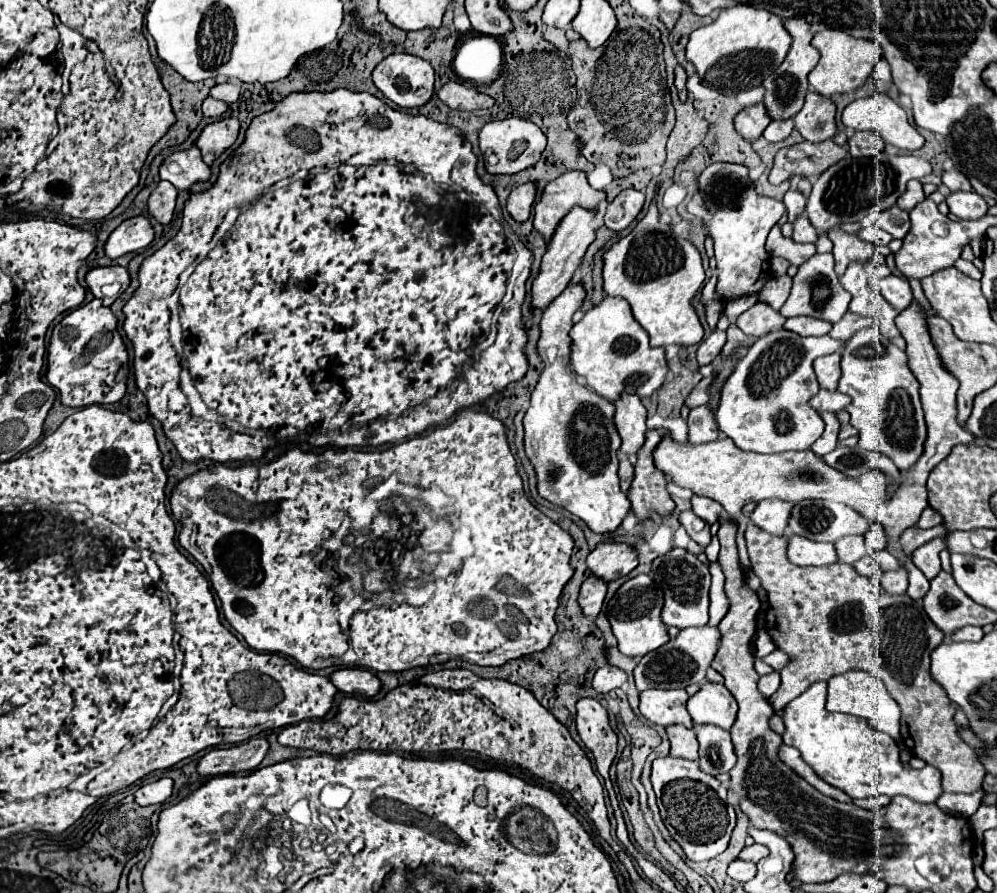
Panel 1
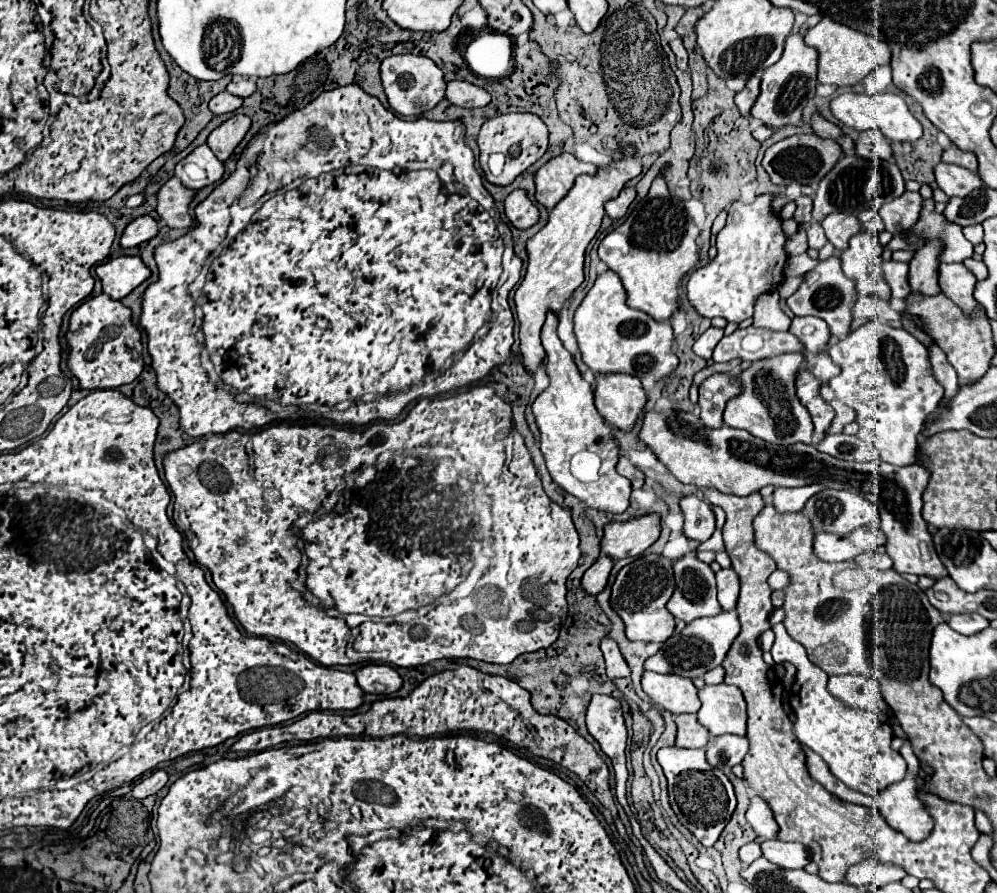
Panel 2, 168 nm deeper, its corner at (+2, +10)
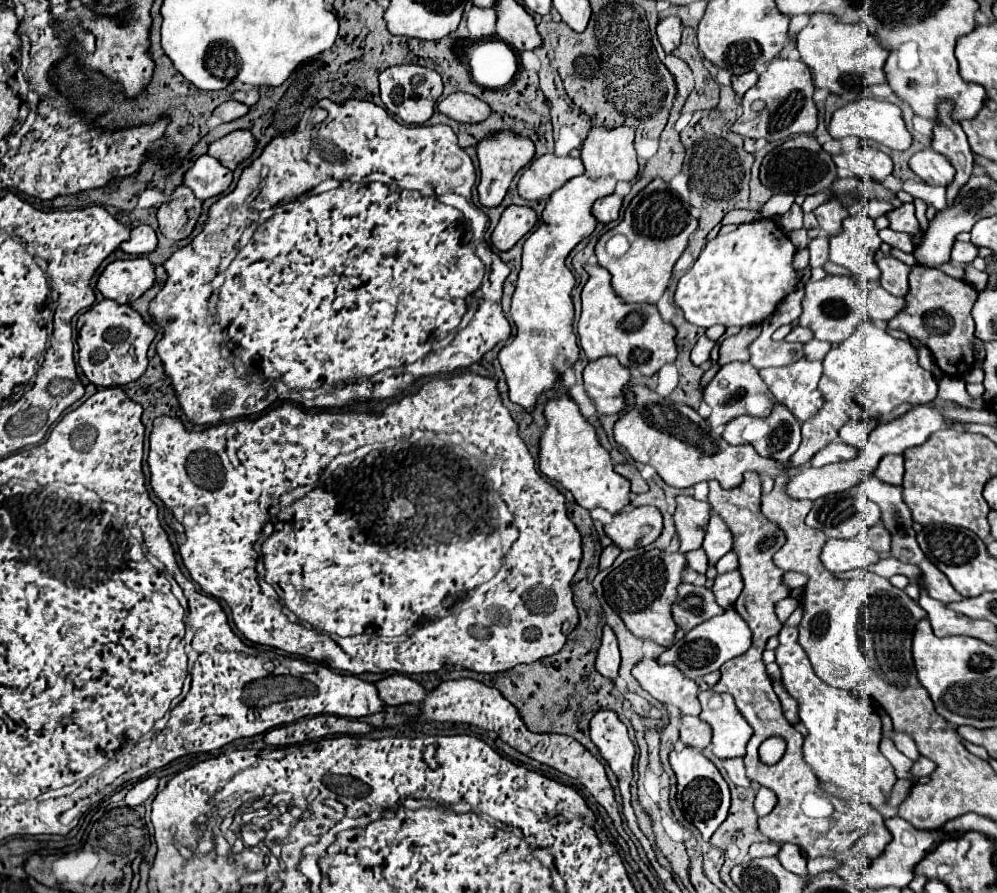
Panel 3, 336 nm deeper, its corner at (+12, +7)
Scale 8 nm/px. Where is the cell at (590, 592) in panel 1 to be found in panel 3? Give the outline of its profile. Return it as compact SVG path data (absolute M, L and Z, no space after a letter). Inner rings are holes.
M608 545L600 555L600 569L606 569L614 563L614 559L620 555L620 549L616 545Z

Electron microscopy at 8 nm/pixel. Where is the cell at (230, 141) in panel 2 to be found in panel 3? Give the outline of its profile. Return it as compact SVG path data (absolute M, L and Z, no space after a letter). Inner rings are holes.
M246 129L232 131L226 137L214 141L208 149L208 155L218 159L230 171L234 171L242 161L246 161L254 153L256 145L258 145L258 141L254 139L254 135L250 131L246 131Z

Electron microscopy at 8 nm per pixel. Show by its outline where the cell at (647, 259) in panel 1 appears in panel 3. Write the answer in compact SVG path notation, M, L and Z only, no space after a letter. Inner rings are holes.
M654 179L654 181L650 181L632 201L630 201L630 205L628 205L628 209L624 211L624 219L614 227L614 229L610 229L608 233L604 233L600 239L598 239L598 245L596 245L596 257L598 257L598 263L604 267L604 269L608 269L610 271L610 275L612 275L612 287L616 289L616 293L626 301L626 303L656 303L660 297L662 297L662 293L666 291L666 287L668 287L668 283L670 283L670 277L672 277L672 267L674 267L674 263L678 261L678 257L682 255L682 251L686 249L686 245L688 245L688 237L694 233L698 229L698 219L696 217L692 217L692 213L688 211L688 207L686 207L686 211L684 211L684 203L674 195L674 191L670 191L668 189L668 185L662 181L662 179ZM612 235L626 235L628 237L628 241L630 241L630 249L622 255L622 257L612 257L612 255L608 255L606 253L606 241L612 237Z

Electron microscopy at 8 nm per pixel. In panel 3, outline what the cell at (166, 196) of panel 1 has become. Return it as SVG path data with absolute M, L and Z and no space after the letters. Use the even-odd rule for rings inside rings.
M178 187L172 193L172 199L158 209L158 223L162 235L166 235L172 241L186 239L194 231L200 213L202 201L196 199L188 187Z

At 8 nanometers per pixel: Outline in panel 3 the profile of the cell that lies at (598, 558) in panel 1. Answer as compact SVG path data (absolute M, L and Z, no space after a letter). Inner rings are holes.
M632 507L614 515L612 523L604 529L620 549L644 547L662 533L662 513L656 507Z

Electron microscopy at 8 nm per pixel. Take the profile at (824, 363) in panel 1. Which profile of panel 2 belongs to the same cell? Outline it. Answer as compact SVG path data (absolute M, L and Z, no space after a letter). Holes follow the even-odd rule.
M794 316L792 324L790 324L790 332L800 338L800 342L806 346L808 352L816 354L822 352L828 342L830 342L830 332L828 332L828 324L824 324L824 320L820 318L812 318L812 316Z

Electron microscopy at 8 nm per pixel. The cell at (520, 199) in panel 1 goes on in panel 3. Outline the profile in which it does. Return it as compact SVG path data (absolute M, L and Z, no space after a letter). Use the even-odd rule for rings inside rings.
M508 207L492 233L492 247L496 251L508 251L536 225L536 221L536 213L530 207Z

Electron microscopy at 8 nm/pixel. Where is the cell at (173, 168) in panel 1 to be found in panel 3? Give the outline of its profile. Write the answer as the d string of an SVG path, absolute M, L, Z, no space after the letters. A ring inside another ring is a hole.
M210 155L198 157L194 167L184 175L184 185L194 191L200 201L222 195L232 183L232 171Z

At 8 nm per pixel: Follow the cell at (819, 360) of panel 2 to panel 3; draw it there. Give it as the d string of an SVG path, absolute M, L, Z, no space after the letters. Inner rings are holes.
M812 339L812 341L808 341L806 345L804 345L804 355L806 355L806 359L810 359L810 361L822 361L824 357L826 357L826 353L830 351L830 343L826 343L826 341L818 341L818 339Z

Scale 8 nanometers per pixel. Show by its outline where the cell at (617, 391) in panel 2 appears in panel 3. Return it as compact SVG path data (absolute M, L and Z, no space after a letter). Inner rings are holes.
M602 357L602 359L596 359L596 361L590 361L584 369L584 387L586 387L586 393L596 401L596 409L598 413L602 415L612 415L612 413L618 413L624 409L624 391L622 387L628 383L630 379L630 371L626 367L622 367L618 363L618 359L614 357Z

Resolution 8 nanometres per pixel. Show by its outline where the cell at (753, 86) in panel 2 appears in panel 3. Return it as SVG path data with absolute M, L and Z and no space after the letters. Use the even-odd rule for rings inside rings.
M748 71L748 73L742 73L742 75L734 75L732 77L732 89L738 93L738 95L744 95L750 87L754 87L758 81L758 73L756 71Z

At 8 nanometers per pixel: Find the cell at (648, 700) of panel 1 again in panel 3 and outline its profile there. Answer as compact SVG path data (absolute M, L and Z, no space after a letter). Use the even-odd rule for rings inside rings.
M644 657L632 667L632 675L640 685L664 705L676 705L682 715L700 715L698 685L686 679L674 665L660 665L654 657Z

